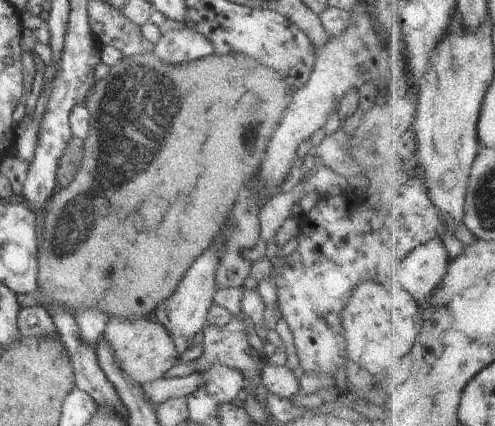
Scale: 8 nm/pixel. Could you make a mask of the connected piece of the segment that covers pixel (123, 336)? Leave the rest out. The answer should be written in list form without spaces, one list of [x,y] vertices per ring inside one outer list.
[[[112,317],[107,322],[104,338],[110,345],[118,369],[124,377],[142,386],[144,383],[160,380],[174,365],[178,365],[178,351],[168,331],[154,318],[120,319]]]

